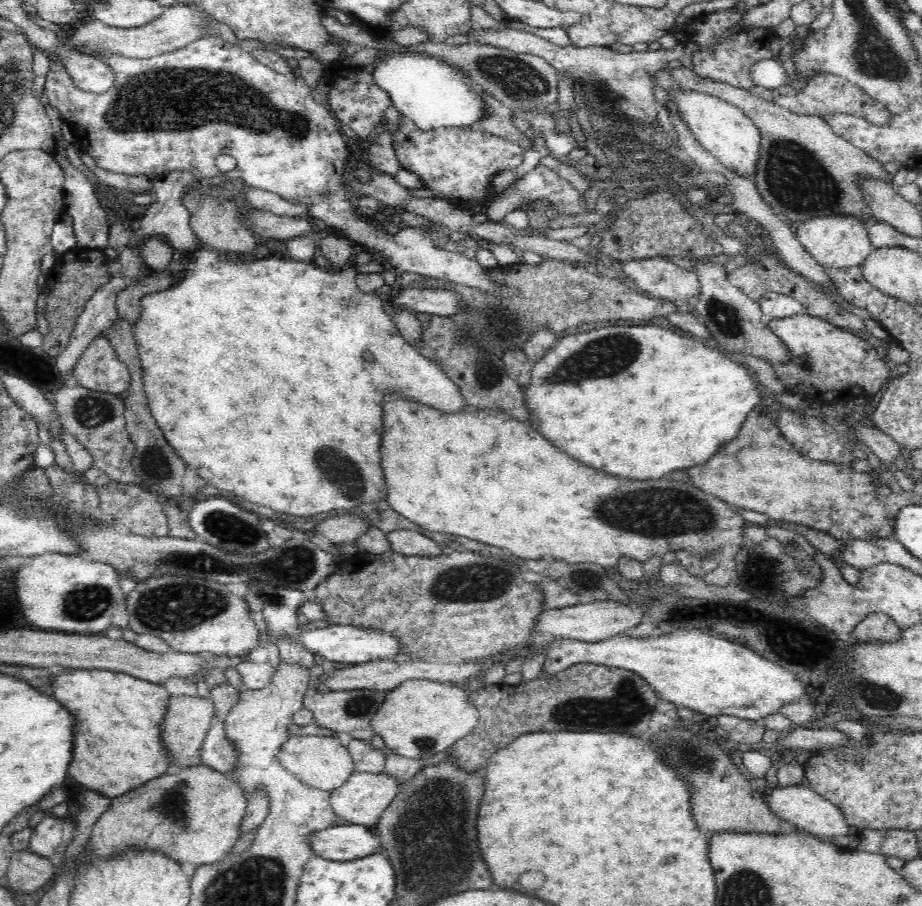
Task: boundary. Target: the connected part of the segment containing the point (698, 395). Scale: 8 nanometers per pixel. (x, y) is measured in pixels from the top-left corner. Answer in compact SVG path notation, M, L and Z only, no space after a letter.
M608 326L608 328L584 332L584 334L558 337L546 356L534 364L530 378L526 388L523 388L527 422L546 436L551 443L562 448L572 458L584 462L586 466L604 470L618 478L632 478L632 480L658 480L668 477L670 472L676 472L682 468L688 470L690 466L704 464L711 456L714 456L715 452L718 452L719 448L738 436L739 428L746 416L750 415L753 408L761 404L762 401L755 379L742 366L741 361L732 361L730 357L726 358L722 352L712 350L712 348L704 346L702 342L696 342L687 337L682 338L682 336L678 336L670 330L664 330L660 326Z

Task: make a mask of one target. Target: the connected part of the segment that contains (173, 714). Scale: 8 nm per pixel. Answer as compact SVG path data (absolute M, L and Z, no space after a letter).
M190 695L170 696L168 714L164 718L164 732L162 732L162 743L170 749L173 768L193 767L202 765L202 746L206 734L212 727L215 719L215 708L212 698L201 698Z

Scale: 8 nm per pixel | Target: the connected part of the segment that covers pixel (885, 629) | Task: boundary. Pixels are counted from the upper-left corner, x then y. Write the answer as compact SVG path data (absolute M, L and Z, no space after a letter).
M870 611L853 630L860 641L895 641L900 638L901 630L895 626L893 618L882 611Z

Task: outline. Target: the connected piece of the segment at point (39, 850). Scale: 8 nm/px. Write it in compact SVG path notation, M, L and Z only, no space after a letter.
M52 815L44 817L42 822L33 828L29 852L48 858L56 852L62 842L64 820Z

